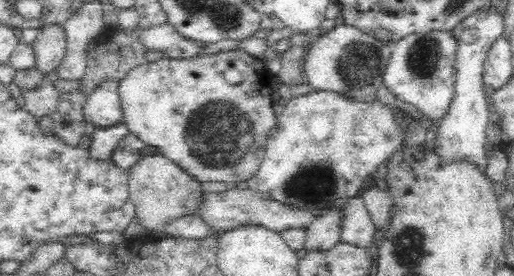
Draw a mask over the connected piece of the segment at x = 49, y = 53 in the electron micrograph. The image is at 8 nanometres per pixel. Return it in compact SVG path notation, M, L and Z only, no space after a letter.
M45 25L30 45L35 55L33 67L45 76L53 72L65 56L65 31L61 25Z

